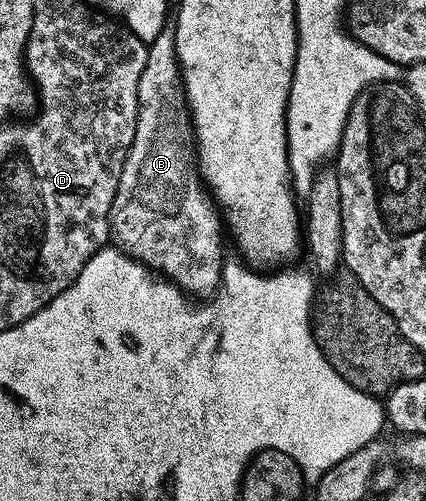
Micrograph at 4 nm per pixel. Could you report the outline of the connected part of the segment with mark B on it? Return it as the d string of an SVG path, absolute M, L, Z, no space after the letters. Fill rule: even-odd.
M166 28L148 45L150 58L148 59L148 67L144 67L144 75L140 75L140 87L138 94L140 95L140 107L138 108L138 126L136 127L136 139L130 148L128 159L124 163L124 175L120 175L120 187L116 191L116 199L112 203L112 215L110 216L110 235L113 244L122 253L127 253L129 257L133 257L135 261L142 262L147 269L155 274L161 275L163 278L169 279L174 283L182 283L186 277L186 272L191 269L192 272L198 273L201 269L206 269L210 265L210 273L214 279L221 278L224 268L224 260L222 261L222 225L224 229L224 221L218 218L220 214L219 206L216 204L215 198L208 192L207 186L204 184L204 178L198 167L198 154L196 152L194 131L190 119L190 111L186 103L186 95L182 84L182 69L178 65L178 52L176 51L176 39L174 38L174 29Z

